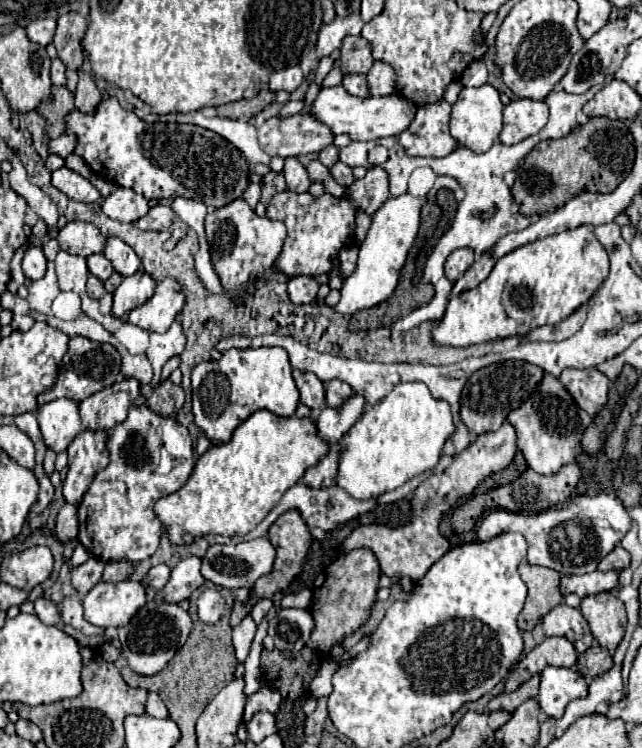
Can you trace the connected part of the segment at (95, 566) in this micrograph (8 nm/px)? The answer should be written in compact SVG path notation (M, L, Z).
M90 557L86 563L72 569L72 585L80 595L86 595L102 579L104 563L102 559Z

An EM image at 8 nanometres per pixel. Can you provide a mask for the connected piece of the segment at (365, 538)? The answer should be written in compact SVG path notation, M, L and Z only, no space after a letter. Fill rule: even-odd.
M508 421L496 433L482 433L468 449L464 449L454 457L452 465L442 475L432 475L430 479L420 483L412 499L414 509L412 509L412 521L408 525L396 529L388 529L384 525L360 525L344 541L344 549L352 551L356 547L366 547L378 557L380 573L388 577L408 575L412 581L420 581L424 573L450 549L448 539L444 539L438 529L444 513L460 497L468 497L482 479L506 469L512 463L516 449L518 449L516 431Z

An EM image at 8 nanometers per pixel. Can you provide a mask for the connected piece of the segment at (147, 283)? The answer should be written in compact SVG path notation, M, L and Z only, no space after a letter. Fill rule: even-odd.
M136 271L134 275L124 277L120 287L114 291L112 313L116 317L124 317L134 307L146 303L154 295L154 289L156 289L156 281L148 273Z

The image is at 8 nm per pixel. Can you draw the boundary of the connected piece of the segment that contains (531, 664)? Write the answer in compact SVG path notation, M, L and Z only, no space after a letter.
M546 637L534 651L530 651L506 677L506 693L516 691L532 675L538 675L544 667L574 667L578 653L574 645L564 637Z

